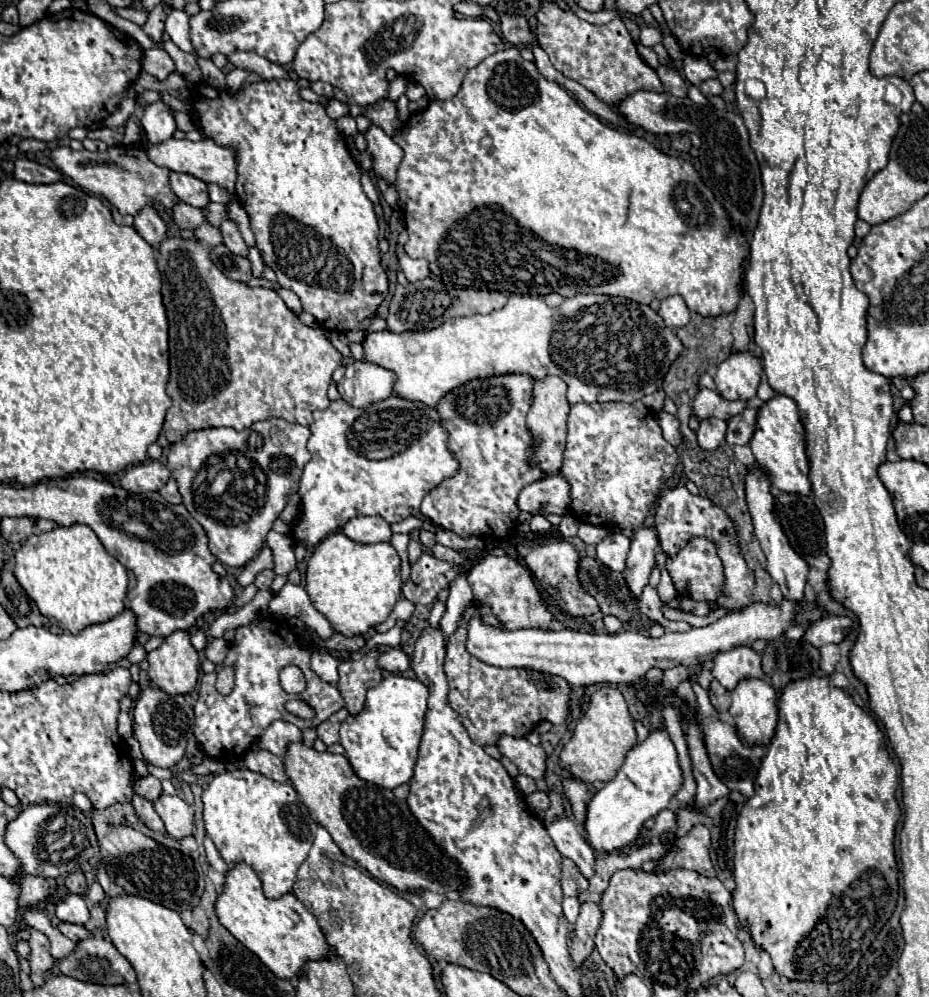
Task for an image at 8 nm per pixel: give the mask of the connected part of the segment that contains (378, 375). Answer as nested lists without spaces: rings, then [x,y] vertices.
[[[351,362],[345,366],[343,380],[337,384],[343,400],[355,408],[367,408],[393,394],[395,372],[371,362]]]

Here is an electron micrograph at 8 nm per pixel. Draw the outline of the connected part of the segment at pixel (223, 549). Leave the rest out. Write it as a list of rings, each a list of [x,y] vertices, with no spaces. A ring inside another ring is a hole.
[[[281,418],[255,422],[251,428],[237,432],[233,428],[207,428],[189,432],[181,442],[171,444],[167,454],[167,468],[179,484],[183,506],[205,528],[209,536],[209,550],[225,566],[245,566],[257,556],[265,544],[265,536],[273,522],[285,508],[287,500],[297,492],[299,480],[311,454],[307,452],[307,440],[311,432],[307,426],[291,424]]]

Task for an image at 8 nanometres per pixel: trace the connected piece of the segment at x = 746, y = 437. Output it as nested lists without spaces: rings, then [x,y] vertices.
[[[745,408],[739,416],[733,416],[729,420],[727,428],[727,442],[729,444],[747,444],[755,432],[755,422],[757,422],[757,412],[759,408]]]

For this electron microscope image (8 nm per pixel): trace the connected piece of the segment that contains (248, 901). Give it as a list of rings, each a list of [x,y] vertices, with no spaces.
[[[243,862],[233,864],[225,874],[223,890],[215,900],[215,912],[219,922],[251,952],[255,952],[263,964],[279,978],[299,978],[307,960],[319,960],[331,954],[331,946],[321,932],[317,918],[297,900],[295,894],[285,894],[281,900],[269,900],[263,896],[261,880],[255,870]]]

